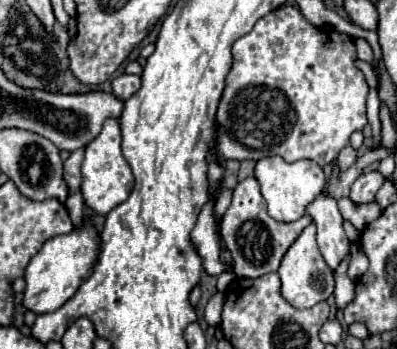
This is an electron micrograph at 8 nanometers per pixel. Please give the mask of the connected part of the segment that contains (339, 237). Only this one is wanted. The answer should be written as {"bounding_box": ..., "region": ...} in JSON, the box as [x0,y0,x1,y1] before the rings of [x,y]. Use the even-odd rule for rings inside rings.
{"bounding_box":[308,194,350,270],"region":[[[320,194],[310,206],[308,216],[312,216],[318,228],[318,248],[326,264],[336,270],[338,264],[346,258],[350,241],[343,228],[343,217],[338,209],[337,200],[332,196]]]}

